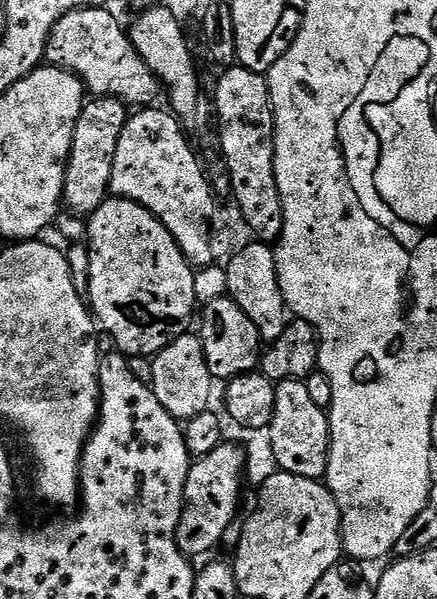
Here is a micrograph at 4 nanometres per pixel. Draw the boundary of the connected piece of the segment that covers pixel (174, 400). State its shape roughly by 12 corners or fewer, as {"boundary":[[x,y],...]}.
{"boundary":[[201,336],[154,354],[148,384],[185,423],[211,408],[216,382]]}

